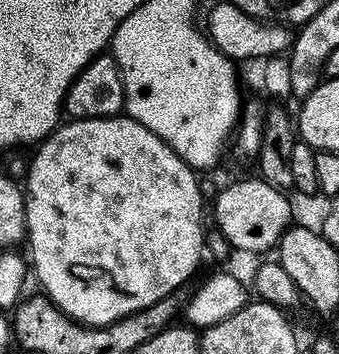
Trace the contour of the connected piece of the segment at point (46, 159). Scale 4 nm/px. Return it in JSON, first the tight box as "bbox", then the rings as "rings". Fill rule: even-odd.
{"bbox":[23,116,207,327],"rings":[[[128,116],[78,118],[58,125],[36,150],[37,155],[29,166],[29,179],[23,182],[27,247],[29,246],[30,254],[28,257],[31,259],[32,273],[34,270],[41,281],[40,289],[62,313],[69,315],[82,326],[109,327],[113,322],[130,317],[133,313],[182,289],[180,286],[196,272],[197,265],[201,262],[201,250],[203,254],[207,246],[207,229],[205,230],[205,214],[201,211],[201,186],[196,178],[198,175],[162,138],[155,136],[155,132],[151,132],[146,126]]]}

